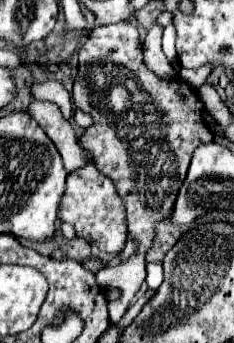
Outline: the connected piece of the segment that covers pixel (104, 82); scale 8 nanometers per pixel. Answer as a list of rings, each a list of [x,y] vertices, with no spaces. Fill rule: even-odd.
[[[127,22],[99,26],[91,32],[81,48],[81,88],[73,88],[73,102],[93,118],[93,126],[79,136],[79,146],[93,156],[97,170],[113,180],[125,204],[129,234],[139,240],[135,258],[97,272],[101,286],[117,286],[121,290],[121,298],[109,304],[111,322],[117,324],[145,280],[143,252],[153,240],[153,224],[167,218],[193,150],[203,142],[211,142],[213,134],[203,126],[203,104],[197,92],[183,80],[157,78],[143,64],[137,28]],[[95,64],[97,86],[91,86],[91,68]]]

